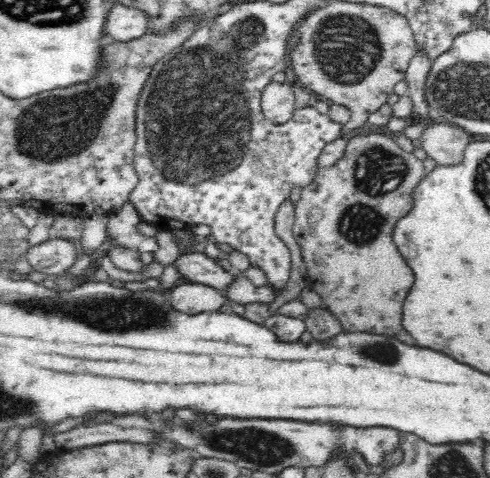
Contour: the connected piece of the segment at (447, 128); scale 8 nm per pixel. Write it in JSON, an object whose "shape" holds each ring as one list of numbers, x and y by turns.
{"shape":[[433,121,422,129,420,142,426,154,440,164,458,164,462,160,464,147,469,143,466,131,452,123]]}

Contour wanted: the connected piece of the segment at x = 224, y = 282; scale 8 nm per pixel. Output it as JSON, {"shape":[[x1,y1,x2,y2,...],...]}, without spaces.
{"shape":[[188,253,180,255,173,263,181,278,190,283,202,283,217,289,225,290,236,280,236,272,224,270,216,259,206,253]]}

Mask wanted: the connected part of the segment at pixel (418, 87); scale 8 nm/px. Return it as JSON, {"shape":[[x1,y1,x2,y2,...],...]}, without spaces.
{"shape":[[417,48,414,58,410,60,410,64,406,67,405,82,407,85,406,96,412,99,414,103,414,118,426,117,426,99,424,96,424,85,431,68,431,59,423,48]]}

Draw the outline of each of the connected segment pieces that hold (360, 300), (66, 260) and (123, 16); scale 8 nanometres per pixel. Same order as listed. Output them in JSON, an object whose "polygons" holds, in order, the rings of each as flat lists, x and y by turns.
{"polygons":[[[368,132,368,134,358,134,358,136,352,136,344,149,344,154,329,167,324,169,318,169,316,176,310,184,304,186,300,190,300,198,296,202,295,208,295,222,293,228,293,237,298,243,298,248,302,254,304,264,307,266,307,284,317,292,321,300,328,306,333,314,339,319,344,331,364,331,371,333,382,333,383,335,396,335,403,330,402,322,402,302,406,298,406,292,410,290,412,282,414,282,414,276,410,272,410,268,406,266,406,262,400,258,400,254,396,252,394,244,392,244,392,228,394,228,394,222,396,218,406,212,411,206,411,194,412,187,415,187,420,180,425,176,425,168,423,161,420,158,416,158,414,153,408,153,403,150,398,144,396,144,396,138,392,140,388,134,384,132]],[[49,238,36,246,29,246,25,258,34,271,54,277,70,271,79,254,77,243]],[[117,2,105,12,103,34,107,41,128,42,145,34,145,14]]]}

